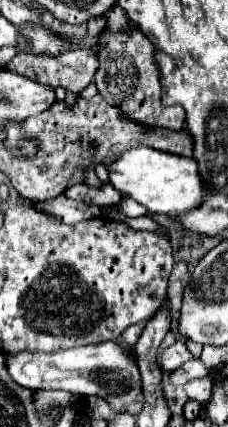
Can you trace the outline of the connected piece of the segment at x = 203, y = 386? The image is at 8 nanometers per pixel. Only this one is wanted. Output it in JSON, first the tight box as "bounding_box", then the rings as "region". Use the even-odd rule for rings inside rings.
{"bounding_box":[186,376,212,406],"region":[[[206,376],[202,380],[194,380],[186,386],[186,390],[190,390],[190,398],[202,402],[202,406],[206,406],[210,402],[210,388],[212,388],[212,378]]]}

